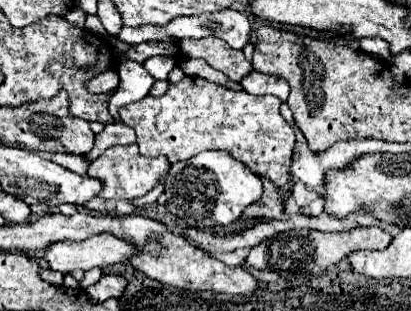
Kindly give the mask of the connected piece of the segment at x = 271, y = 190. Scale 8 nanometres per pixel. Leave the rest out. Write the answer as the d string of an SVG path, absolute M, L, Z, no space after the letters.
M263 179L263 197L243 211L245 219L283 219L283 201L279 199L279 189L271 181Z

